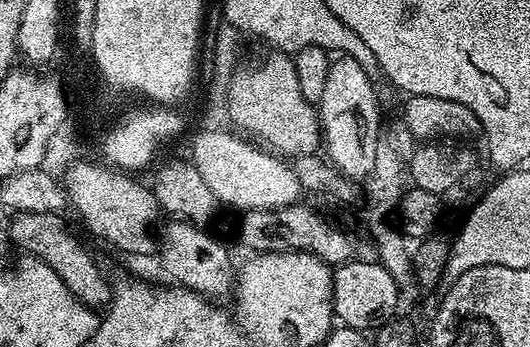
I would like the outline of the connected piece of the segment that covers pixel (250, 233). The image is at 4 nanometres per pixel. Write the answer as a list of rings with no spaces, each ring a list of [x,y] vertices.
[[[304,203],[284,205],[282,209],[246,209],[241,221],[241,241],[249,251],[276,251],[295,249],[314,253],[330,267],[342,265],[354,256],[353,241],[333,221],[321,213],[308,209]]]

